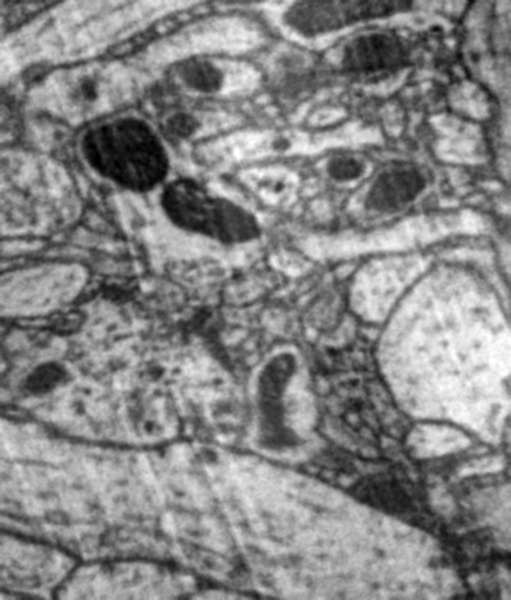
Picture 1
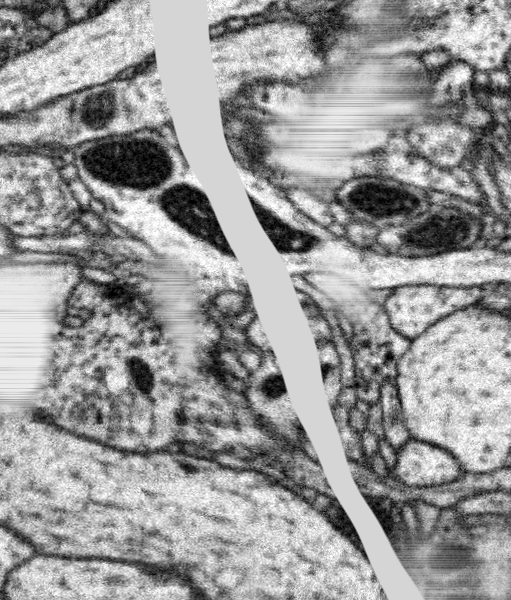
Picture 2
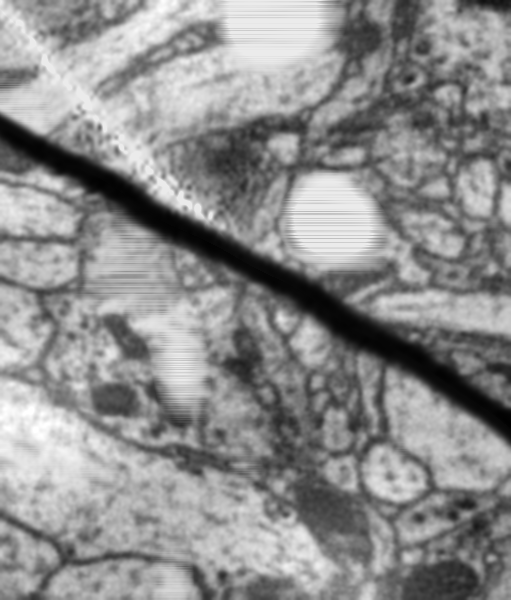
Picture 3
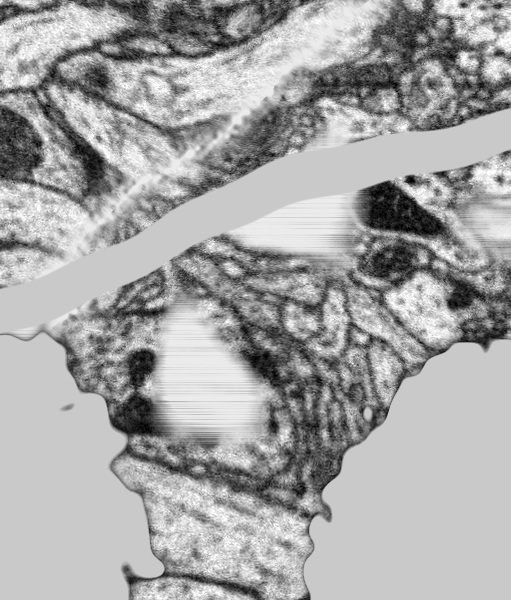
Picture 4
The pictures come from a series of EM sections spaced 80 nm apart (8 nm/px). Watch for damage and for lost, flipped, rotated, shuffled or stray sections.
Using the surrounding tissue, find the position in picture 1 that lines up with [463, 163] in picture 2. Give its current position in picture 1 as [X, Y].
[414, 125]

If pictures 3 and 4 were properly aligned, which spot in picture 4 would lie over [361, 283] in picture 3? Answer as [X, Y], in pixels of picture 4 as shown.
[421, 256]

